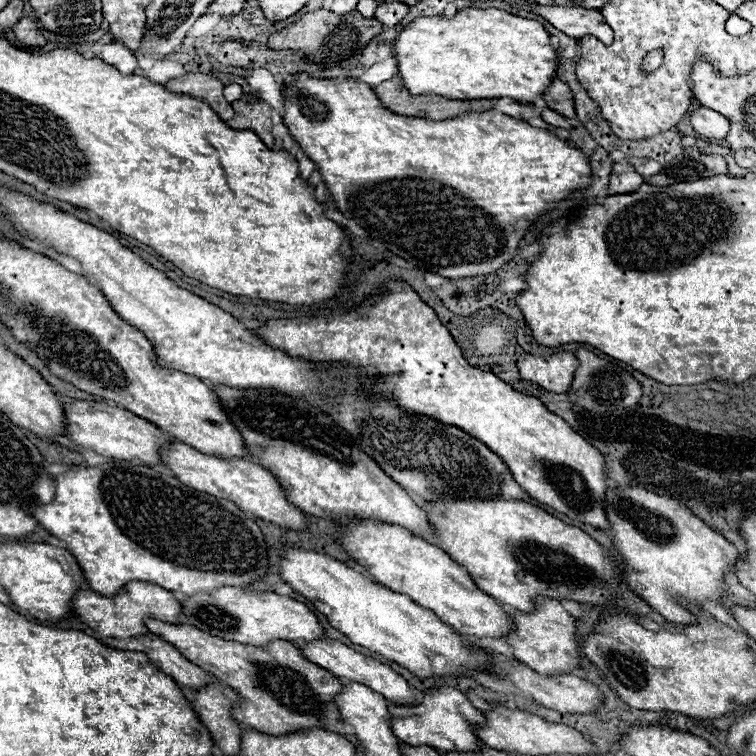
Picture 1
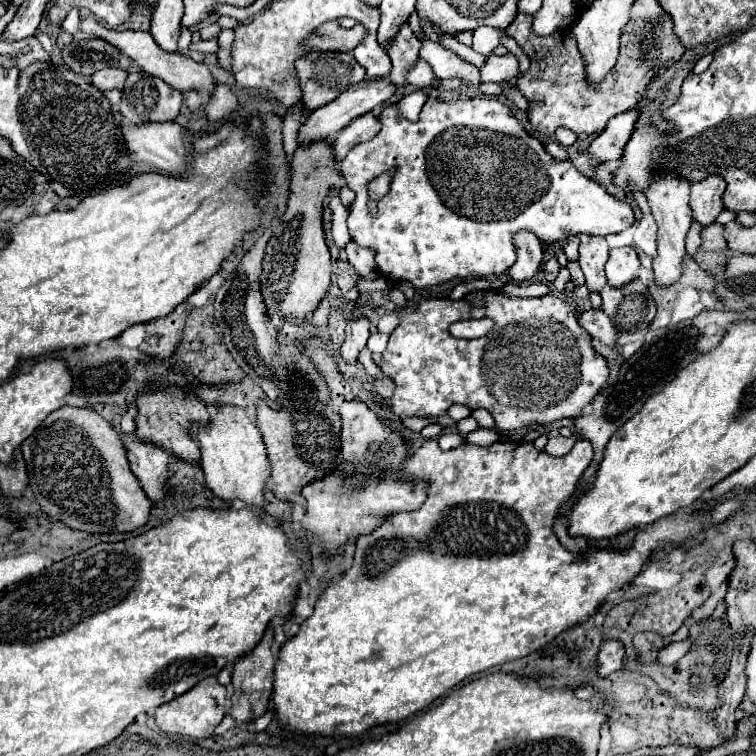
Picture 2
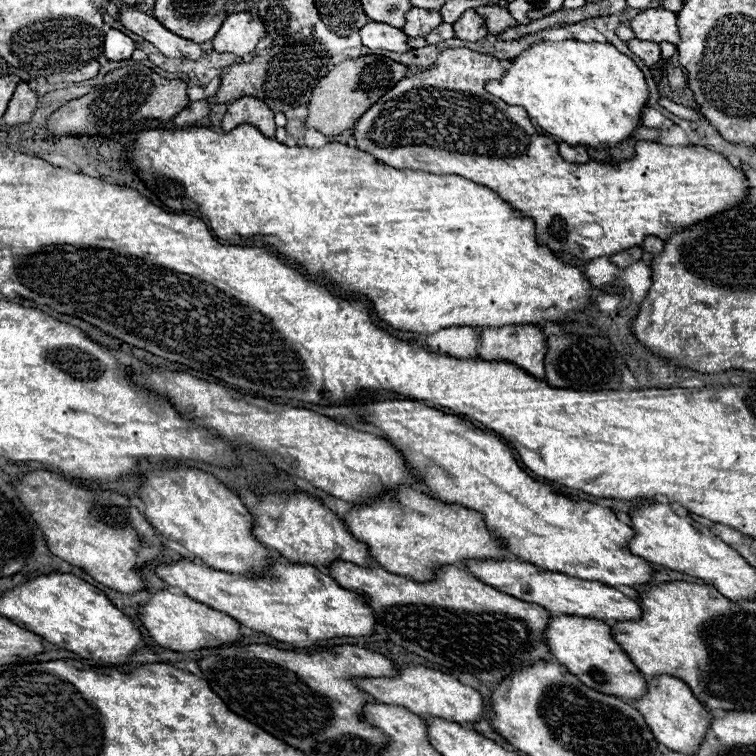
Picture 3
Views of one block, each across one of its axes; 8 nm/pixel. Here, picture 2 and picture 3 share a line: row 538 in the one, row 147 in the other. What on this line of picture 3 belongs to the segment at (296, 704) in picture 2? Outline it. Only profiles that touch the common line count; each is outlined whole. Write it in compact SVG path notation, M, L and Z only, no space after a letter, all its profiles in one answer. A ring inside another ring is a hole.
M450 48L442 52L432 70L400 80L400 84L384 94L378 104L360 116L354 126L358 148L370 152L376 160L392 168L456 174L480 186L488 186L518 214L534 220L536 242L548 246L558 258L572 256L578 260L594 260L608 256L608 252L620 252L620 248L642 244L646 236L660 236L666 240L672 232L680 232L680 228L688 228L688 224L696 224L704 220L704 216L716 216L716 212L724 212L724 208L732 208L736 200L744 198L748 182L742 170L730 166L722 154L702 146L662 146L656 142L640 142L636 144L636 152L630 160L616 164L596 160L574 164L564 160L552 138L536 134L536 128L524 108L508 106L484 90L486 80L498 80L502 74L502 62L488 54L468 48ZM582 237L602 238L592 244L584 244L586 238Z

